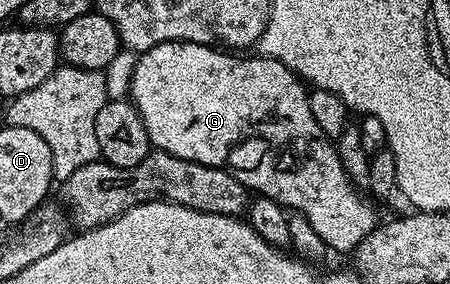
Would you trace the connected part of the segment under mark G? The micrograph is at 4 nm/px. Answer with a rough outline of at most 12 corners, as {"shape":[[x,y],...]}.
{"shape":[[136,57],[150,145],[230,172],[352,253],[379,217],[287,65]]}

